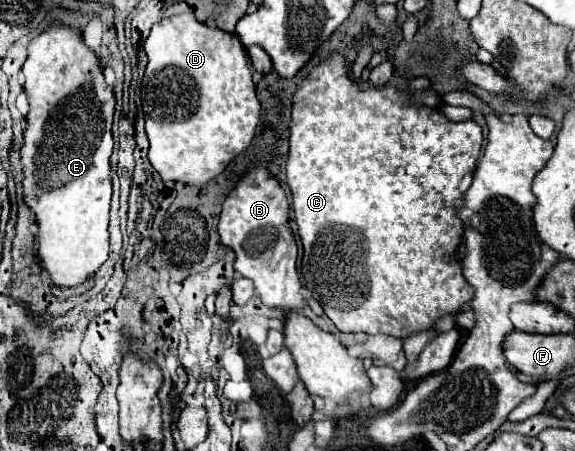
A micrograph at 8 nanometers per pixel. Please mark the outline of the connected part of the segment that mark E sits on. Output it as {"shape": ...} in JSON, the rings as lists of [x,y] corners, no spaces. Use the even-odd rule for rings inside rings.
{"shape":[[[52,25],[28,45],[28,59],[22,67],[30,113],[26,117],[24,143],[20,149],[24,173],[24,203],[34,211],[38,223],[38,265],[54,287],[70,289],[90,279],[108,259],[108,211],[112,197],[110,155],[112,155],[112,115],[114,93],[108,89],[98,57],[84,45],[82,37],[64,25]]]}

